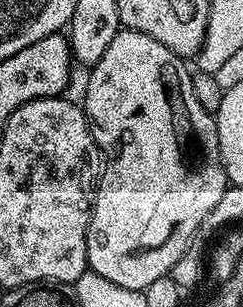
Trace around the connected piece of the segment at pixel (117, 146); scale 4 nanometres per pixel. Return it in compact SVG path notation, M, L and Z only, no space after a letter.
M123 27L117 32L115 39L111 39L107 51L103 51L103 59L99 59L99 63L95 63L88 70L89 82L85 85L83 108L85 118L89 120L89 129L93 133L95 143L103 158L103 168L100 170L99 180L95 185L93 215L89 218L89 226L87 227L87 263L95 275L103 275L103 279L109 279L111 283L119 283L119 287L144 291L149 284L154 283L160 277L170 276L179 255L183 255L183 251L187 251L199 223L203 223L203 219L207 219L207 215L211 215L215 203L219 203L219 199L223 199L227 188L227 178L221 162L219 135L214 114L203 111L203 107L199 107L199 99L195 99L195 91L193 90L191 69L185 65L188 64L182 58L176 57L170 49L163 47L163 43L151 39L151 35Z

